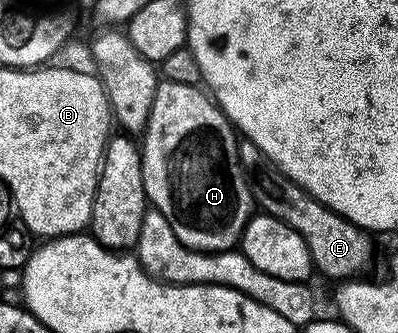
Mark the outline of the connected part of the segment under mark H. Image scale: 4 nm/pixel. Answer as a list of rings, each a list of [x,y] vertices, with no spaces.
[[[167,81],[157,86],[148,126],[142,132],[142,181],[149,204],[164,214],[178,241],[193,251],[233,250],[254,214],[252,184],[240,164],[241,148],[236,147],[236,139],[238,132],[229,123],[228,116],[200,87],[174,85]]]

